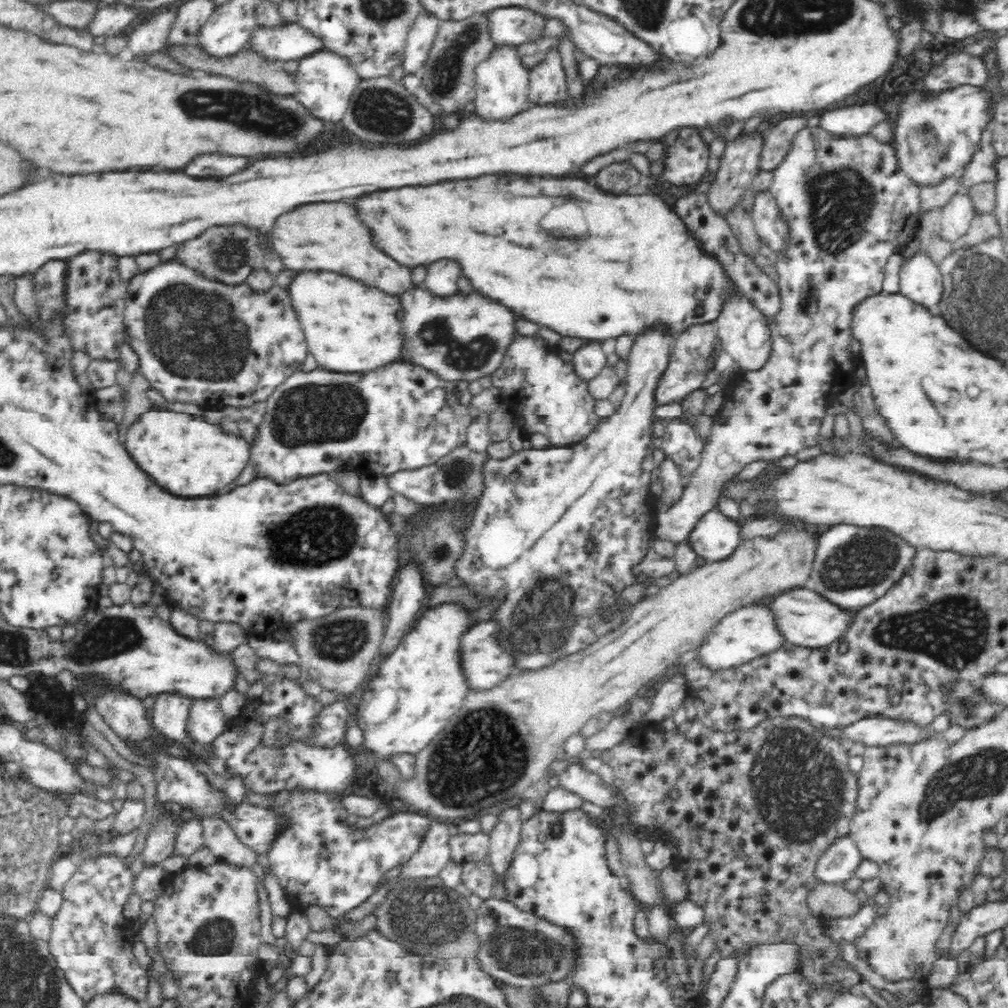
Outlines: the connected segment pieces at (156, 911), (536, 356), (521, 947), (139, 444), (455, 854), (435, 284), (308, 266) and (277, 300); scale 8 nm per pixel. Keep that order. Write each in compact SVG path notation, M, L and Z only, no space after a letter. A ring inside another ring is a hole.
M216 862L210 868L188 868L172 880L172 886L164 888L153 902L151 914L158 936L170 934L170 938L186 938L194 942L200 928L212 920L230 920L240 914L248 920L258 920L258 877L248 868Z
M510 336L503 353L502 362L492 374L489 374L492 387L500 388L501 404L510 406L515 416L525 420L524 433L527 435L539 432L544 434L552 446L564 447L576 444L586 438L604 418L594 413L597 398L589 391L589 382L578 376L573 363L566 363L560 355L550 352L548 344L538 336Z
M493 896L485 899L477 911L477 931L483 944L478 958L481 968L491 973L495 981L503 980L514 986L538 989L550 983L573 980L584 948L581 948L582 944L572 928L524 912L506 899Z
M153 408L138 416L123 438L130 458L158 486L176 496L210 496L230 484L250 459L248 444L190 414Z
M482 830L477 834L452 834L449 840L451 858L458 863L482 861L489 854L488 835Z
M442 260L428 268L424 288L434 297L448 298L458 293L457 282L460 278L458 266L454 262Z
M308 204L280 216L270 229L268 234L257 230L255 242L262 250L276 252L283 268L297 272L338 272L360 280L366 286L380 288L392 297L400 296L412 287L410 272L402 272L402 268L388 260L388 256L382 256L370 248L370 240L366 240L366 232L362 232L362 224L354 220L354 212L350 212L348 204Z
M178 260L163 262L160 266L135 276L128 283L127 305L123 316L125 334L130 336L130 344L138 354L139 371L150 381L152 388L159 390L169 402L200 404L200 408L204 408L204 410L210 410L212 406L222 408L228 404L228 400L230 400L230 406L250 406L254 402L268 400L270 395L282 384L285 384L292 375L302 371L302 365L308 356L308 349L300 323L290 308L290 299L288 299L286 288L274 285L270 290L258 292L252 290L245 282L229 285L220 280L214 280L206 276L205 273L198 272L196 268L190 268L189 265L182 264Z

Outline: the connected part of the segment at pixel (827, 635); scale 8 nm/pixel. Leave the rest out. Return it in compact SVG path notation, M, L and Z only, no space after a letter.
M804 588L792 589L776 595L776 598L768 605L771 613L774 631L778 631L783 648L823 648L829 646L847 628L847 621L852 618L843 615L838 608L828 604L820 596L811 590Z

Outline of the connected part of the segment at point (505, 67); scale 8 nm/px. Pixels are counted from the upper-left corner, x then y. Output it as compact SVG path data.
M514 44L496 45L486 60L475 68L475 114L486 120L506 120L528 109L532 103L529 88L532 80L532 68L525 64L520 48Z

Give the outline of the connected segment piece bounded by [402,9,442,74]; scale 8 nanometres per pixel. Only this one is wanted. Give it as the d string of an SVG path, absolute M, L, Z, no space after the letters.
M423 10L410 29L403 56L403 71L419 73L439 35L442 20L428 10Z

